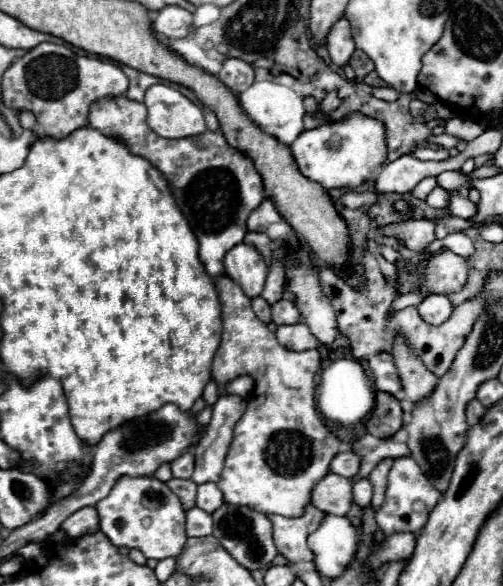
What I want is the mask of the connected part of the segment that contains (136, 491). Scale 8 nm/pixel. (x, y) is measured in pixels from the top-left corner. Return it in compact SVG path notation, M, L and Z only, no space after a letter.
M121 476L109 496L95 504L101 520L101 532L115 544L125 548L137 548L145 558L177 558L187 542L185 534L185 510L179 498L167 488L165 482L153 476Z

